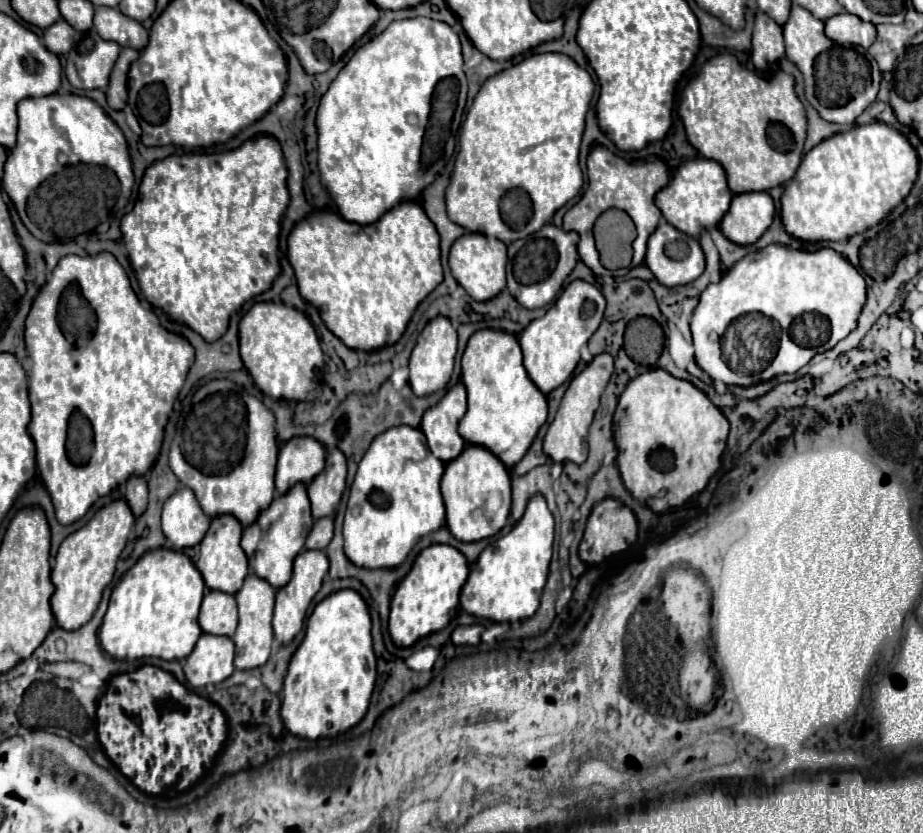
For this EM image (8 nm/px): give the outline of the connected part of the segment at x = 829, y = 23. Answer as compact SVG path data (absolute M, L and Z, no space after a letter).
M847 12L835 14L825 20L825 34L835 42L861 48L869 48L875 42L875 26Z

